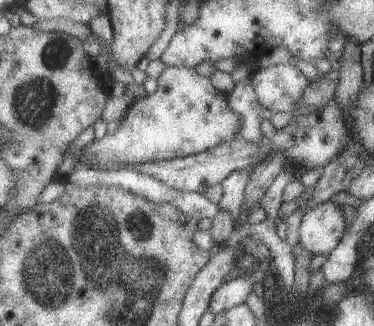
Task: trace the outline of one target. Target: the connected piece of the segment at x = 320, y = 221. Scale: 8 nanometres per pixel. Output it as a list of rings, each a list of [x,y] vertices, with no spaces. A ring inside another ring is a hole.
[[[329,201],[306,214],[299,244],[312,255],[332,255],[349,228],[342,208]]]

